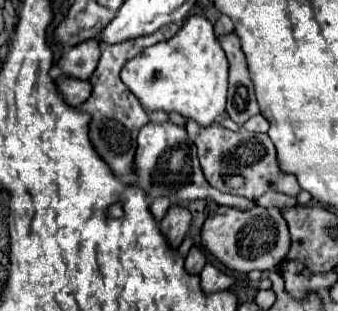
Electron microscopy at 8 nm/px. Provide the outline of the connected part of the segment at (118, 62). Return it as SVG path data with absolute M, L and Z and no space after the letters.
M170 23L160 27L160 31L154 31L152 35L142 35L136 39L128 39L122 43L114 43L114 45L104 45L100 63L96 67L96 71L90 77L90 83L94 87L90 99L80 107L82 111L92 115L92 123L90 123L90 139L98 151L98 155L112 167L112 171L118 177L124 179L132 179L134 177L134 153L136 153L136 135L138 129L148 123L148 113L146 109L140 105L140 101L136 99L136 95L122 83L120 69L124 67L124 63L128 59L132 59L134 55L138 55L142 49L158 43L160 39L170 39L174 33L178 31L178 25Z

